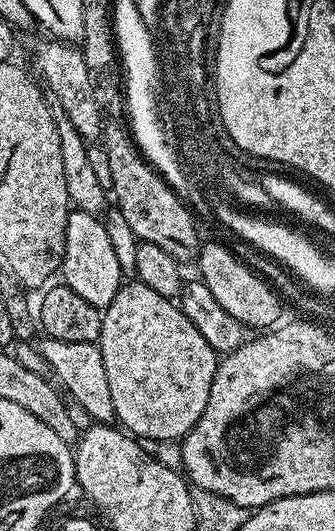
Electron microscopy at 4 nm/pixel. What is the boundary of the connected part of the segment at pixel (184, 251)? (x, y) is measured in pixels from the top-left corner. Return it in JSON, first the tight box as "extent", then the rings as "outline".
{"extent":[100,119,200,262],"outline":[[[107,119],[102,125],[100,147],[104,154],[108,154],[108,167],[112,173],[108,188],[112,193],[113,203],[118,212],[124,214],[128,226],[132,226],[132,234],[136,234],[139,241],[147,240],[160,246],[160,250],[168,250],[168,254],[172,254],[172,258],[180,262],[193,261],[200,247],[198,228],[193,220],[195,217],[161,173],[155,171],[139,151],[131,137],[130,128],[123,121],[121,124],[118,120]]]}

